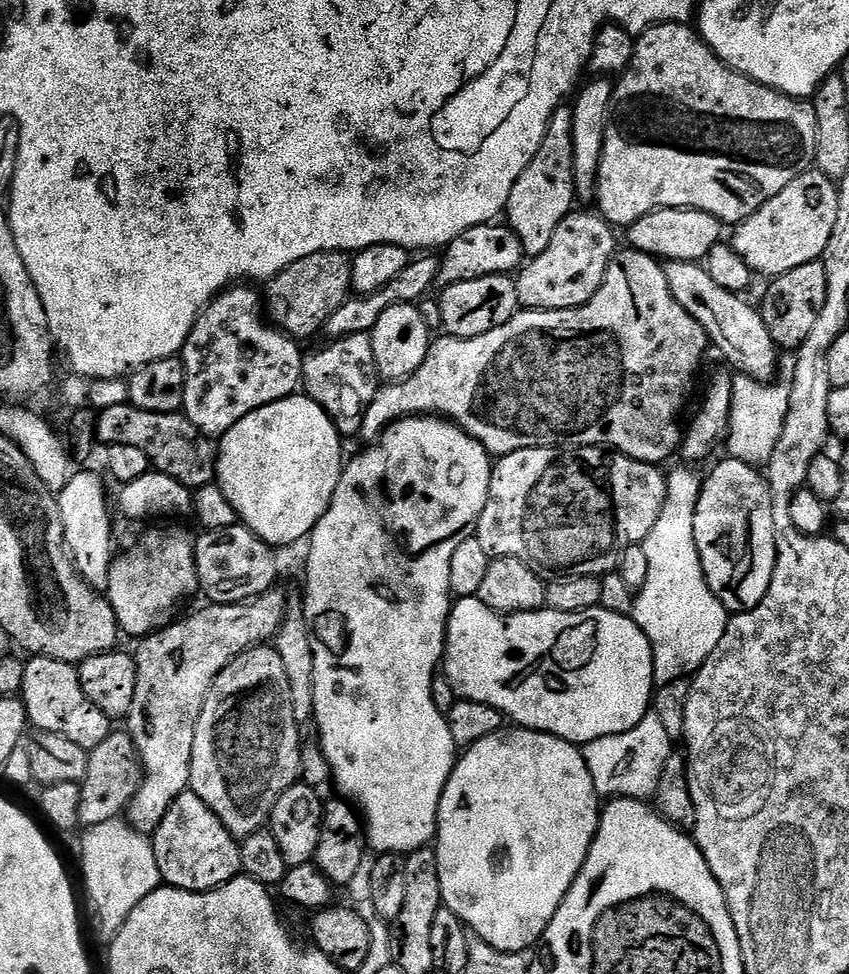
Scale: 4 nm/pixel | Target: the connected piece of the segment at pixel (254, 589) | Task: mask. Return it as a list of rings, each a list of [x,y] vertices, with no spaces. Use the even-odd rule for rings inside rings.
[[[237,522],[226,530],[217,532],[201,531],[196,540],[196,565],[198,566],[198,582],[200,592],[208,595],[207,598],[214,604],[243,604],[246,600],[254,600],[256,597],[266,594],[272,588],[277,587],[276,575],[280,572],[280,564],[276,561],[277,553],[271,544],[265,540],[259,540],[249,528]]]

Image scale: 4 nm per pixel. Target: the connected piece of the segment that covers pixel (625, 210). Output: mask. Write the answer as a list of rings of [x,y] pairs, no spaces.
[[[656,24],[639,33],[635,37],[635,42],[632,61],[615,81],[612,90],[612,106],[608,109],[608,124],[604,127],[600,176],[596,179],[595,203],[600,204],[599,215],[609,224],[627,226],[659,208],[693,208],[706,214],[714,214],[714,218],[718,218],[725,225],[735,226],[750,218],[763,204],[770,202],[774,194],[786,190],[786,186],[790,186],[794,178],[813,167],[816,158],[816,115],[807,99],[787,96],[785,92],[777,92],[774,88],[768,88],[764,84],[759,84],[757,80],[735,72],[731,66],[718,59],[712,47],[704,43],[699,31],[688,24]]]

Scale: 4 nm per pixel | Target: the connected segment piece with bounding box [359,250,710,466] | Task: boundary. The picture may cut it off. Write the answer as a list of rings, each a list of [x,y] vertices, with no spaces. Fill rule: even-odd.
[[[620,250],[613,256],[610,266],[606,270],[606,278],[602,282],[602,286],[598,290],[598,294],[594,294],[594,298],[590,298],[590,302],[586,302],[577,308],[567,308],[566,310],[546,310],[545,312],[537,312],[535,310],[521,310],[516,313],[514,318],[510,318],[510,322],[506,322],[502,326],[498,326],[494,330],[490,330],[486,334],[482,334],[478,338],[470,338],[463,340],[457,336],[441,335],[441,340],[433,339],[428,345],[428,353],[422,362],[422,366],[418,366],[418,370],[414,370],[414,374],[410,374],[404,380],[399,382],[385,383],[374,394],[374,402],[370,402],[370,407],[366,410],[366,418],[362,418],[362,430],[359,439],[364,442],[375,442],[379,440],[380,433],[396,420],[403,420],[405,416],[434,416],[437,418],[447,418],[460,425],[469,436],[473,436],[481,446],[489,452],[493,457],[509,456],[512,452],[517,452],[523,448],[605,448],[615,450],[619,455],[629,456],[638,462],[646,462],[647,464],[663,465],[663,460],[668,460],[672,455],[679,453],[682,448],[685,429],[680,428],[680,415],[684,412],[684,407],[688,404],[688,399],[692,396],[692,391],[696,388],[696,375],[700,372],[700,367],[704,364],[704,355],[710,352],[710,341],[706,330],[702,330],[702,326],[694,318],[690,318],[690,314],[686,312],[678,304],[678,298],[674,298],[674,294],[670,290],[670,282],[666,282],[666,274],[664,273],[664,264],[657,260],[655,256],[648,256],[645,252],[637,252],[635,250]]]

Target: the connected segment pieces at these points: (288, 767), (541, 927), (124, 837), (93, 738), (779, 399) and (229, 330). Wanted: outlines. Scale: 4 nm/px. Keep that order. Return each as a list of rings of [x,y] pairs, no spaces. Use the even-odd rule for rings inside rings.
[[[261,646],[235,656],[214,678],[194,730],[194,750],[190,762],[190,791],[198,794],[214,814],[230,830],[230,834],[243,838],[267,825],[272,816],[274,802],[302,776],[301,725],[294,718],[294,705],[290,703],[290,681],[286,678],[282,658],[274,646]]]
[[[519,726],[502,727],[494,734],[490,734],[490,738],[482,738],[482,742],[474,742],[470,747],[463,749],[462,755],[457,759],[456,768],[450,774],[438,810],[434,847],[438,858],[438,878],[442,886],[443,907],[454,910],[454,914],[462,918],[464,925],[498,950],[524,954],[529,951],[527,948],[535,949],[541,943],[543,934],[550,926],[558,906],[566,898],[574,878],[578,878],[586,862],[596,831],[600,829],[601,811],[602,797],[596,793],[594,778],[590,778],[590,766],[586,766],[584,753],[577,745],[566,742],[554,734],[535,732]]]
[[[117,818],[110,822],[102,822],[102,826],[94,826],[87,829],[86,834],[80,840],[80,868],[84,871],[84,888],[96,907],[96,916],[100,919],[102,927],[108,934],[119,932],[126,918],[150,895],[156,888],[161,887],[162,881],[158,870],[158,858],[154,858],[147,851],[140,849],[140,843],[145,843],[145,833],[140,832],[128,823],[127,819]]]
[[[32,656],[24,665],[20,696],[29,725],[35,731],[62,734],[62,738],[70,738],[70,742],[90,750],[113,732],[114,724],[106,714],[102,714],[102,710],[98,710],[98,706],[94,706],[94,702],[90,702],[90,698],[86,698],[76,669],[75,664],[45,656]]]
[[[743,374],[732,376],[732,401],[726,433],[727,455],[731,459],[753,466],[766,466],[774,458],[774,446],[782,438],[782,426],[790,406],[790,387],[787,383],[755,380]]]
[[[229,286],[208,302],[182,353],[186,370],[183,415],[213,438],[224,437],[246,414],[293,395],[304,374],[301,345],[265,319],[261,293],[240,287],[244,286]]]

